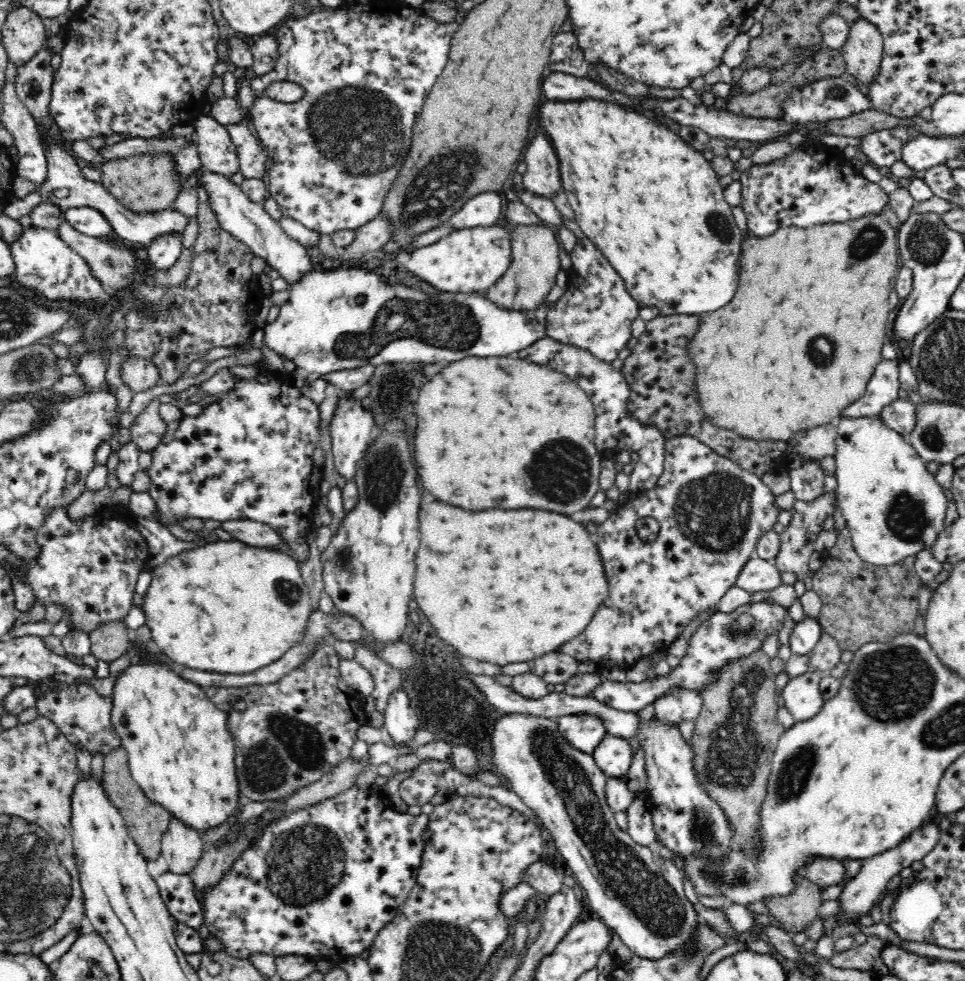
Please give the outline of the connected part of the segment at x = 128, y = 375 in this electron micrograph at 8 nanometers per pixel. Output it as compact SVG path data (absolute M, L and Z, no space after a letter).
M122 356L119 372L123 384L133 394L150 390L161 382L158 367L151 360L140 356Z

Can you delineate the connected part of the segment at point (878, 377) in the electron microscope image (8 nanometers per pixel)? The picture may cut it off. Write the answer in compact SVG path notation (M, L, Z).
M883 359L877 364L872 378L868 381L866 392L853 402L842 416L868 417L878 416L887 404L900 398L903 392L898 381L898 360Z

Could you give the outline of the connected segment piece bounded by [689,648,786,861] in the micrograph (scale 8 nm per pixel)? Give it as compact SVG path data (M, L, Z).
M756 648L748 656L728 660L722 668L714 670L710 682L701 691L703 707L695 718L695 728L689 739L696 754L694 767L698 779L702 780L710 797L726 813L726 819L730 821L730 827L734 831L735 846L740 847L744 855L752 861L756 860L763 851L761 808L766 802L767 783L772 772L774 751L778 746L780 735L784 734L786 729L776 718L779 706L774 697L777 691L774 679L777 674L768 665L770 659L761 648Z

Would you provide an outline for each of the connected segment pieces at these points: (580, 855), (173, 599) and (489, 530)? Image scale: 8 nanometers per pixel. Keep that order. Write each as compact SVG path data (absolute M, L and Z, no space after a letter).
M506 712L494 720L490 734L492 762L500 777L506 780L528 808L532 808L546 826L548 838L555 842L564 869L584 889L589 914L613 928L623 943L642 958L658 960L672 950L688 946L690 934L700 920L692 902L686 898L682 882L686 874L670 859L656 855L653 846L640 846L615 822L615 812L605 798L607 777L595 764L592 755L574 748L558 730L556 718L535 714Z
M235 539L206 542L206 546L184 552L188 552L188 554L180 553L178 556L168 558L157 567L142 602L146 617L145 623L148 624L151 630L152 643L158 651L172 658L176 664L184 664L188 668L206 670L206 672L220 672L220 674L248 674L248 672L260 670L260 668L268 666L276 660L280 660L286 652L305 637L310 615L314 614L319 608L310 602L310 589L301 575L299 563L288 553L278 548L248 545Z
M444 502L424 504L420 510L422 544L416 552L413 606L424 612L424 616L436 628L436 632L442 640L452 644L462 656L468 656L474 660L485 660L501 667L506 666L506 664L516 664L516 662L528 662L528 660L538 658L546 652L554 651L568 640L572 640L574 636L578 636L588 626L598 604L602 604L602 600L608 596L608 584L604 578L604 568L602 568L602 560L598 556L598 548L592 542L586 528L578 522L577 518L574 522L568 516L560 516L556 512L546 512L546 510L528 510L528 508L498 510L498 508L492 508L492 510L484 510L484 512L468 512L464 508L444 504Z

